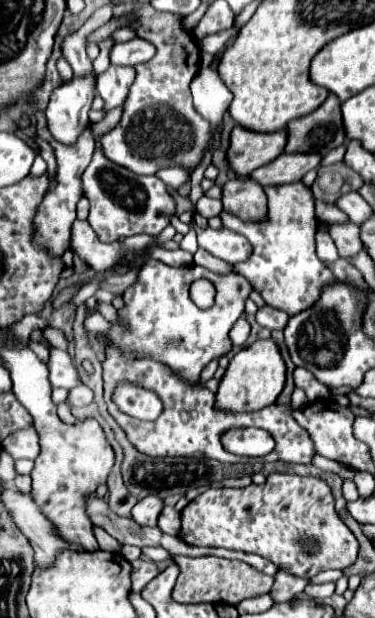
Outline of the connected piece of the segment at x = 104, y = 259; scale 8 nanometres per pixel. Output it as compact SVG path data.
M76 219L71 230L71 248L81 256L81 260L93 270L111 268L124 252L141 250L156 240L156 236L139 234L125 238L124 242L101 242L87 220Z

